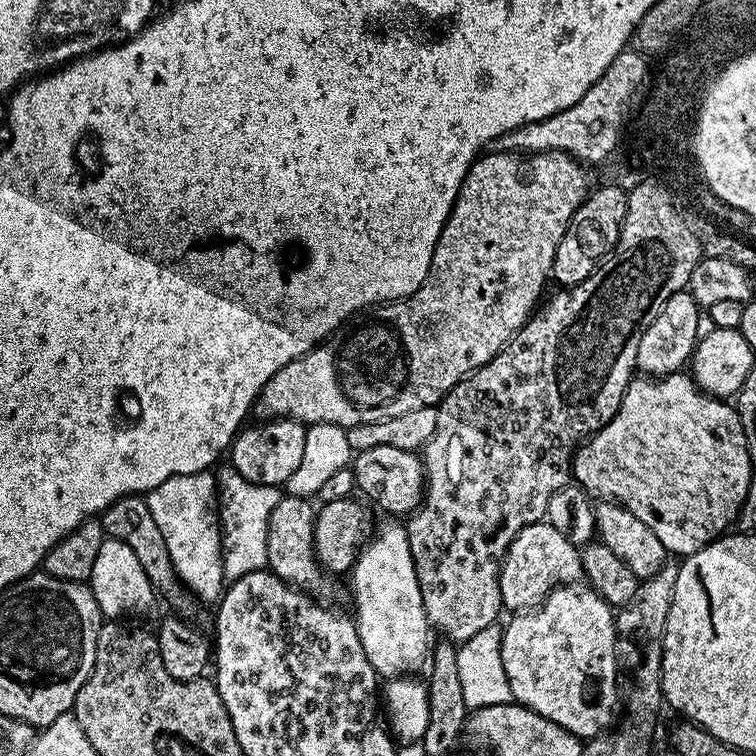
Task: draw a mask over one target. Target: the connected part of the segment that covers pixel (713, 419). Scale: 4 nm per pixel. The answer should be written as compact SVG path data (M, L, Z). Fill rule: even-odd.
M683 371L656 379L633 379L622 398L618 414L614 414L614 418L609 424L600 429L591 438L585 439L577 447L576 454L572 457L572 474L575 483L593 497L600 496L596 498L615 500L623 508L630 510L630 514L634 514L642 522L646 522L646 526L650 526L650 530L654 530L654 534L658 534L658 542L662 542L664 549L673 557L683 558L685 556L693 556L695 552L702 550L712 540L719 540L721 536L731 529L728 528L731 524L733 527L737 523L740 507L744 504L748 488L754 482L754 476L752 476L754 466L750 462L750 450L746 442L744 427L740 421L740 413L733 405L731 408L728 404L731 403L727 399L710 396L701 390L691 375L685 374Z

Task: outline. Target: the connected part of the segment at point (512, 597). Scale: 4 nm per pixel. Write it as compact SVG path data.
M546 522L531 524L516 534L500 564L500 603L512 614L535 610L553 590L581 576L580 548Z

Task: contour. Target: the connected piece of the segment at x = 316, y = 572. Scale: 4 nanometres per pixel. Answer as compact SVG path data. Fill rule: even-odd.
M281 495L278 506L270 514L266 532L268 568L294 588L309 594L320 594L327 586L329 577L320 566L312 541L313 501L303 496ZM328 579L328 580L327 580Z

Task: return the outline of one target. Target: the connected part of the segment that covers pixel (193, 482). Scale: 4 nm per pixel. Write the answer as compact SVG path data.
M208 470L189 476L175 476L147 493L146 499L150 506L150 514L154 514L154 522L158 522L158 530L162 530L162 538L166 538L170 562L174 562L174 570L184 587L197 601L219 601L224 594L226 581L217 477Z

